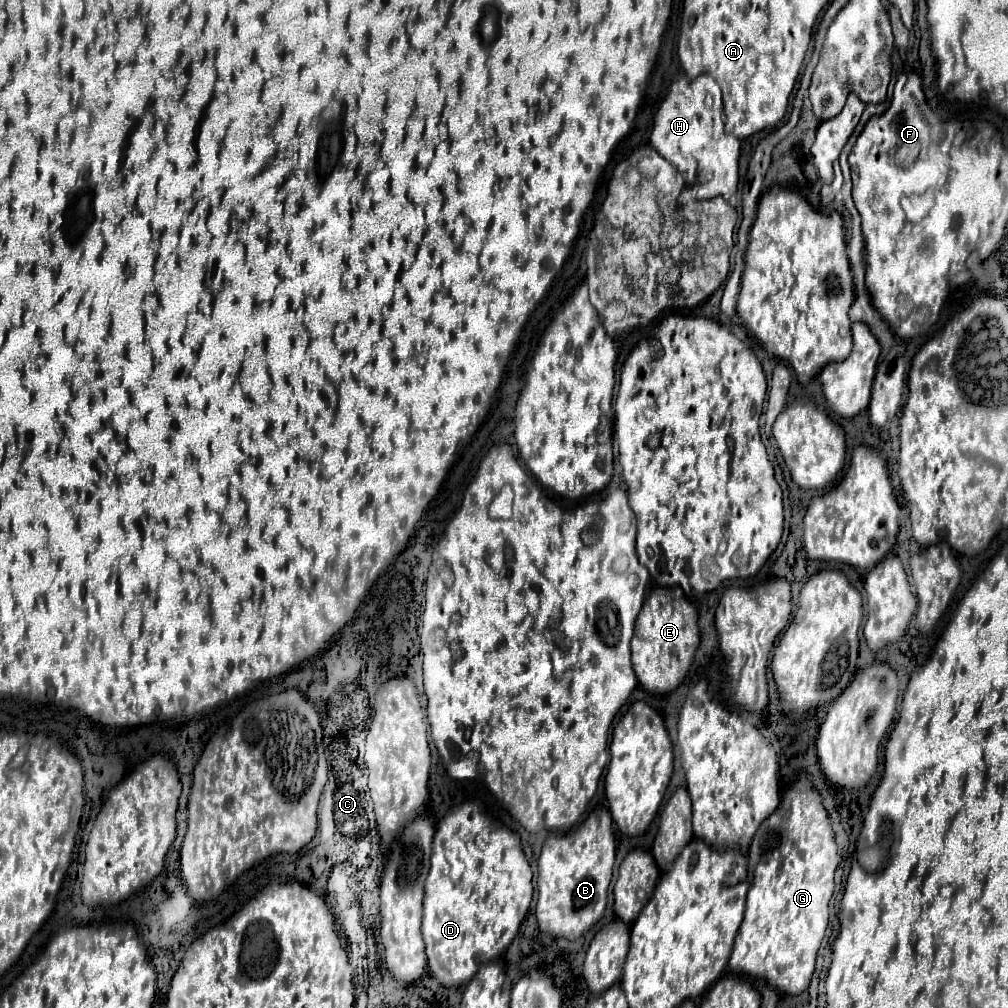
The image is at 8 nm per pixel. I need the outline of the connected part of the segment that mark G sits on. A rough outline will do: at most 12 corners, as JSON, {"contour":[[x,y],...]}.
{"contour":[[805,774],[749,848],[729,968],[809,988],[841,862]]}

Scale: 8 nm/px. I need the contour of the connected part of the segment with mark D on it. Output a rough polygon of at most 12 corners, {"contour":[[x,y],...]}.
{"contour":[[465,802],[425,882],[429,974],[465,986],[533,898],[519,836]]}

